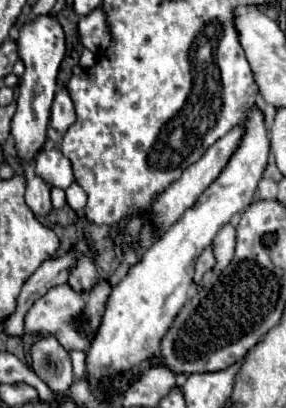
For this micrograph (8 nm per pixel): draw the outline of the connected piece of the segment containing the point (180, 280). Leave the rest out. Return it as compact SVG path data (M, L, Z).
M253 106L243 120L239 146L217 180L199 196L195 206L191 206L163 236L157 238L153 248L143 252L141 260L127 272L127 276L113 286L99 332L87 350L87 376L91 380L105 378L105 374L133 370L159 354L159 340L169 330L179 308L191 296L199 254L211 246L219 228L227 224L235 212L243 212L251 204L257 182L267 168L267 154L269 130L265 114L259 106Z

